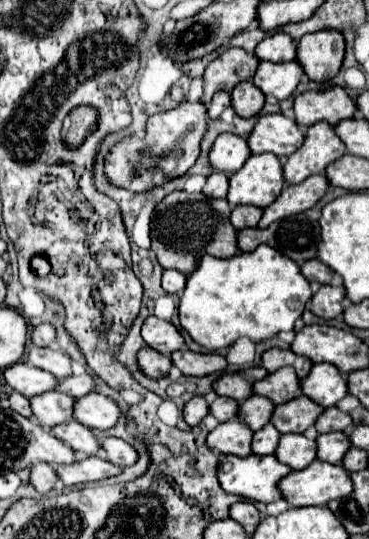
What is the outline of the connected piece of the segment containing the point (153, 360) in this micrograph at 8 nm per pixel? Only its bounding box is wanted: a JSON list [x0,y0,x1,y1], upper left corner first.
[137,347,173,379]

